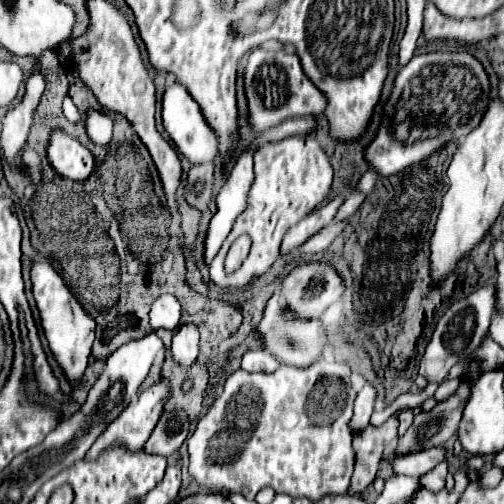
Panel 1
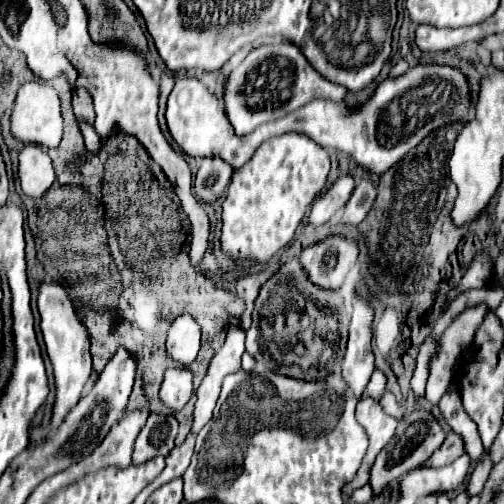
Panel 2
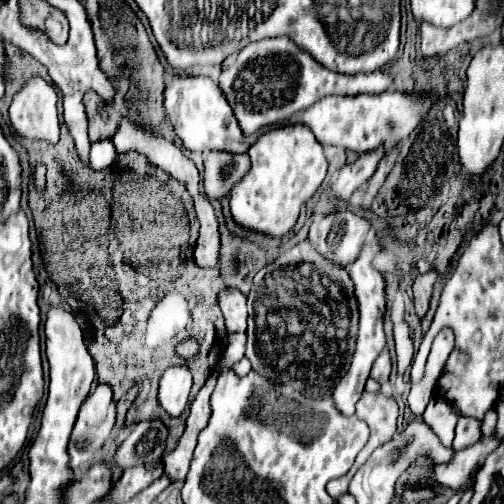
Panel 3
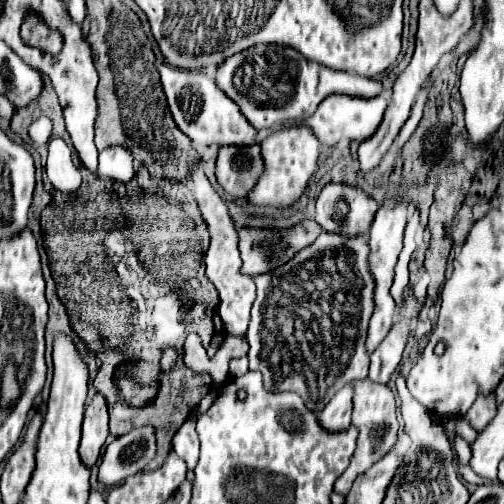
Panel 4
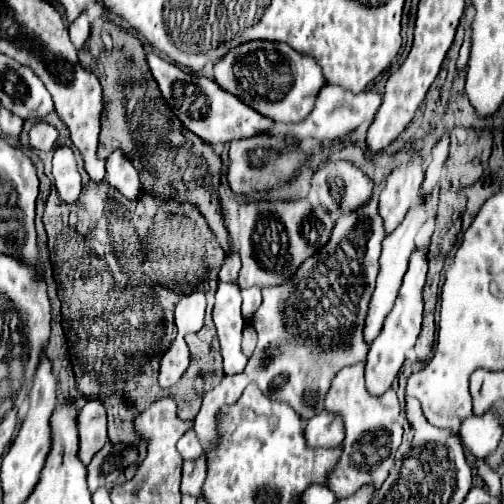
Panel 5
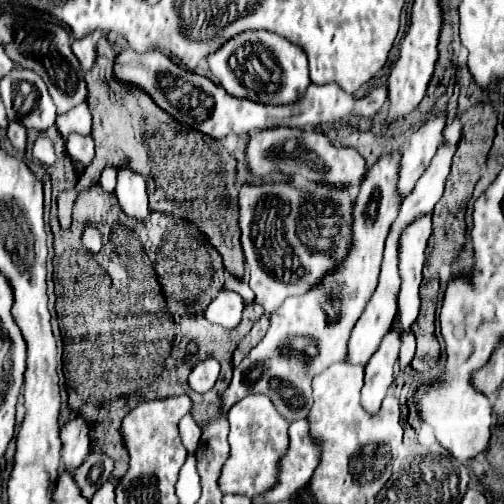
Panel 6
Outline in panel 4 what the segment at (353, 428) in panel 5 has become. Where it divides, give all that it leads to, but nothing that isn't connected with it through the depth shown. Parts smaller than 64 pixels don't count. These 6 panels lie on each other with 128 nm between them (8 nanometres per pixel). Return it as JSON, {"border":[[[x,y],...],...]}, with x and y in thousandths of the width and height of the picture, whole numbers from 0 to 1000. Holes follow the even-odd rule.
{"border":[[[702,754],[698,758],[702,770],[702,810],[698,810],[698,841],[710,849],[710,873],[706,873],[706,893],[698,901],[694,925],[683,933],[683,940],[667,952],[663,960],[663,976],[687,984],[698,968],[698,956],[722,940],[746,913],[754,913],[758,905],[766,905],[770,893],[778,893],[778,885],[786,881],[790,869],[790,833],[786,833],[786,794],[782,782],[770,766],[746,762],[738,754]]]}

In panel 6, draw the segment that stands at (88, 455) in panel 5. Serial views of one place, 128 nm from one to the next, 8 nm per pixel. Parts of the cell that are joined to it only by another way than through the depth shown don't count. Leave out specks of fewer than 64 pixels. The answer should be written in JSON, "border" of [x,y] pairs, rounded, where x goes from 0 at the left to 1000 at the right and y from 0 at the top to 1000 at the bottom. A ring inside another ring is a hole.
{"border":[[[163,825],[131,837],[119,853],[123,913],[135,937],[147,937],[179,901],[179,845]]]}

